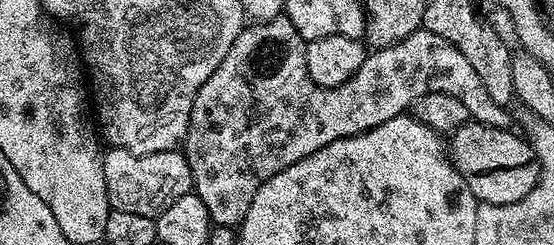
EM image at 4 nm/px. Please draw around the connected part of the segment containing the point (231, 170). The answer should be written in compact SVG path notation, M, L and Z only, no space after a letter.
M286 16L247 24L237 40L233 40L233 48L225 52L225 60L213 68L213 76L201 84L193 100L181 152L189 164L193 192L202 200L205 208L209 208L214 225L238 227L245 212L249 212L253 204L253 196L257 196L257 188L261 188L265 180L277 176L277 172L297 164L297 160L305 160L305 156L313 156L313 152L337 140L372 130L377 128L377 124L385 124L385 120L393 120L398 114L408 113L415 102L421 100L421 96L429 96L429 92L445 92L461 100L472 122L502 130L512 125L512 111L493 101L469 60L465 60L465 56L461 56L461 52L457 52L449 40L441 40L441 36L433 36L433 32L428 30L420 28L397 44L371 50L353 77L337 88L325 88L313 81L305 64L306 51L307 43Z

